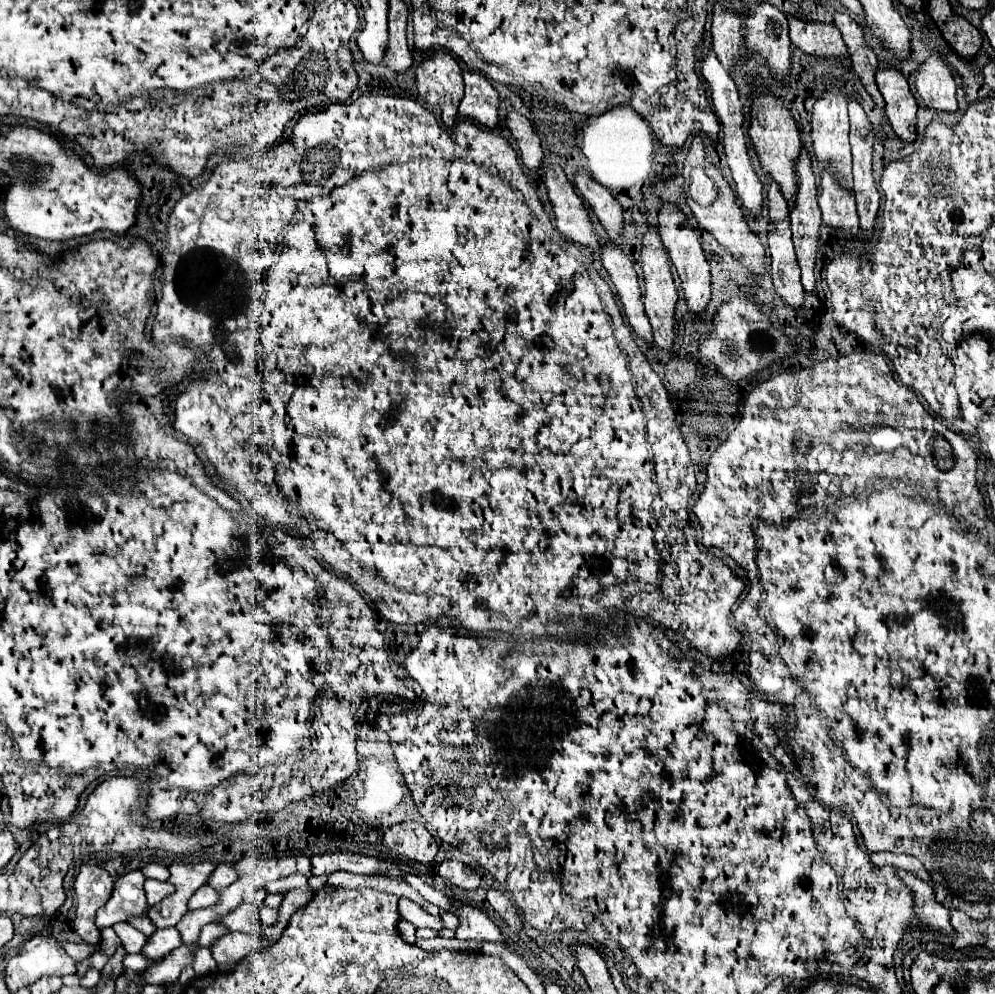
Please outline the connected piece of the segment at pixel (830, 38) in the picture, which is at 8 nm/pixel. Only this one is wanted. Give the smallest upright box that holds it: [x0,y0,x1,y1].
[788,14,848,62]

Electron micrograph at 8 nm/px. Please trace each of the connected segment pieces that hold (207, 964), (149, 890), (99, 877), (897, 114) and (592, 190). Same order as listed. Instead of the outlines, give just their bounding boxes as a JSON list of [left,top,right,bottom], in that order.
[[192,948,214,976],[144,880,174,906],[74,866,114,944],[876,66,918,142],[574,172,622,236]]

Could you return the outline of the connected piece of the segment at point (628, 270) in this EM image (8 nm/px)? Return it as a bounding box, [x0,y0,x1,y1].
[598,242,652,342]

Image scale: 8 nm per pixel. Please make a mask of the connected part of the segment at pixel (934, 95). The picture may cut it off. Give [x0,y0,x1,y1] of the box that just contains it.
[916,54,958,112]

